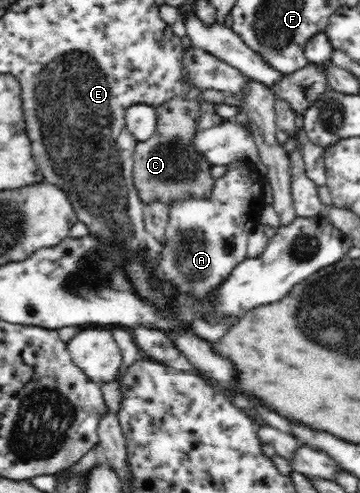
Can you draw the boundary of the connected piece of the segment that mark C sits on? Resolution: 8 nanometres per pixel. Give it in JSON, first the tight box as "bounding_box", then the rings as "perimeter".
{"bounding_box":[132,96,215,205],"perimeter":[[[174,96],[155,106],[158,114],[155,132],[135,145],[132,174],[138,198],[144,205],[154,201],[171,203],[189,198],[210,198],[215,184],[210,169],[212,164],[194,148],[194,133],[198,133],[200,103]]]}

